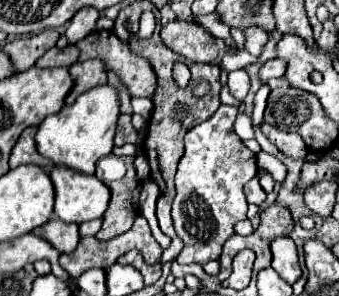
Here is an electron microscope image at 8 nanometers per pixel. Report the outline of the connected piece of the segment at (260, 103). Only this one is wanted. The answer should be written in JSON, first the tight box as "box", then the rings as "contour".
{"box":[252,84,270,124],"contour":[[[264,84],[256,96],[254,96],[254,114],[252,114],[252,124],[262,124],[262,116],[264,116],[264,110],[266,110],[266,100],[268,100],[268,94],[270,94],[270,86]]]}

